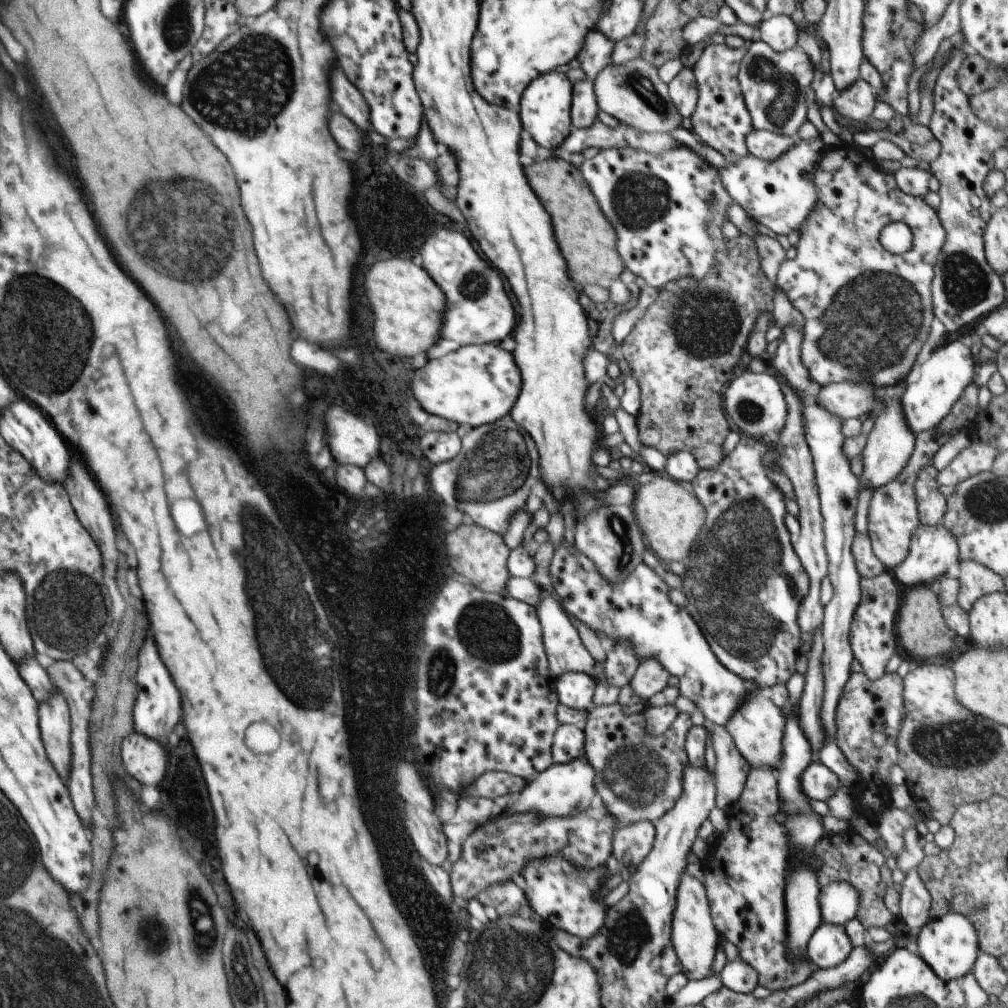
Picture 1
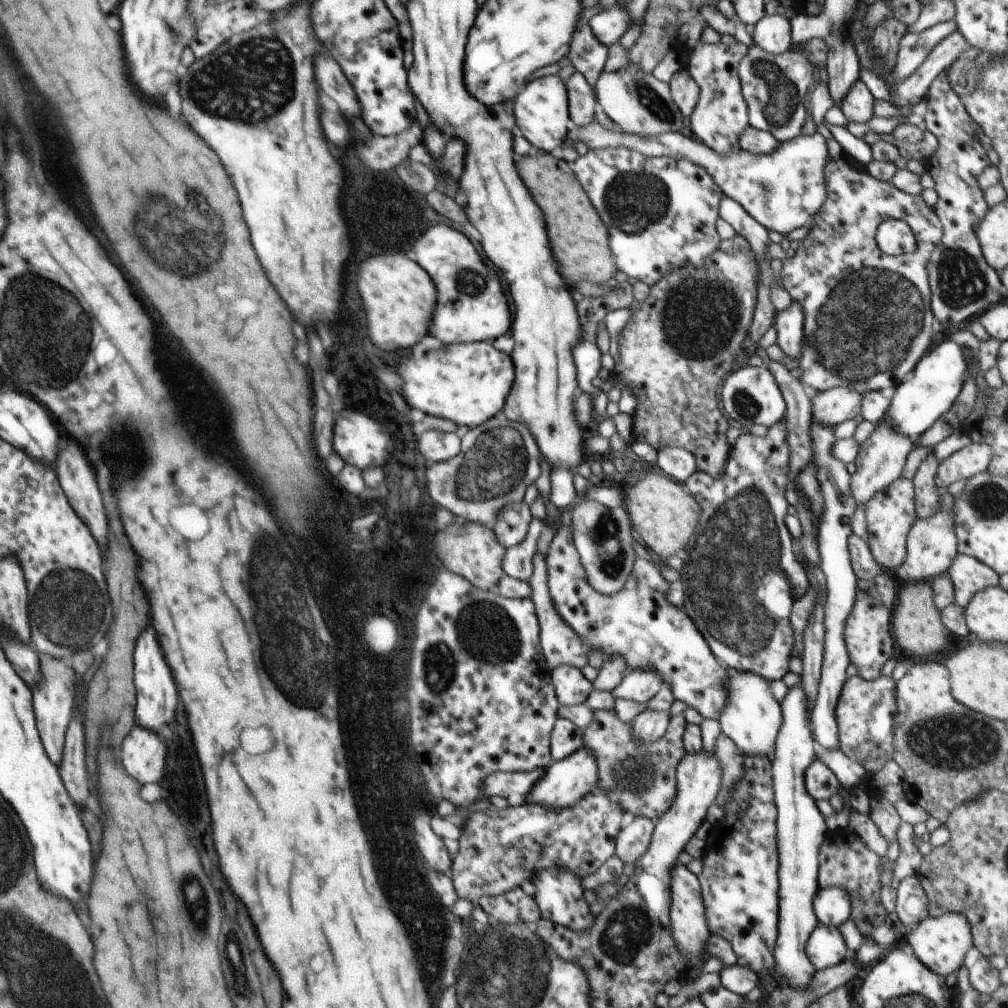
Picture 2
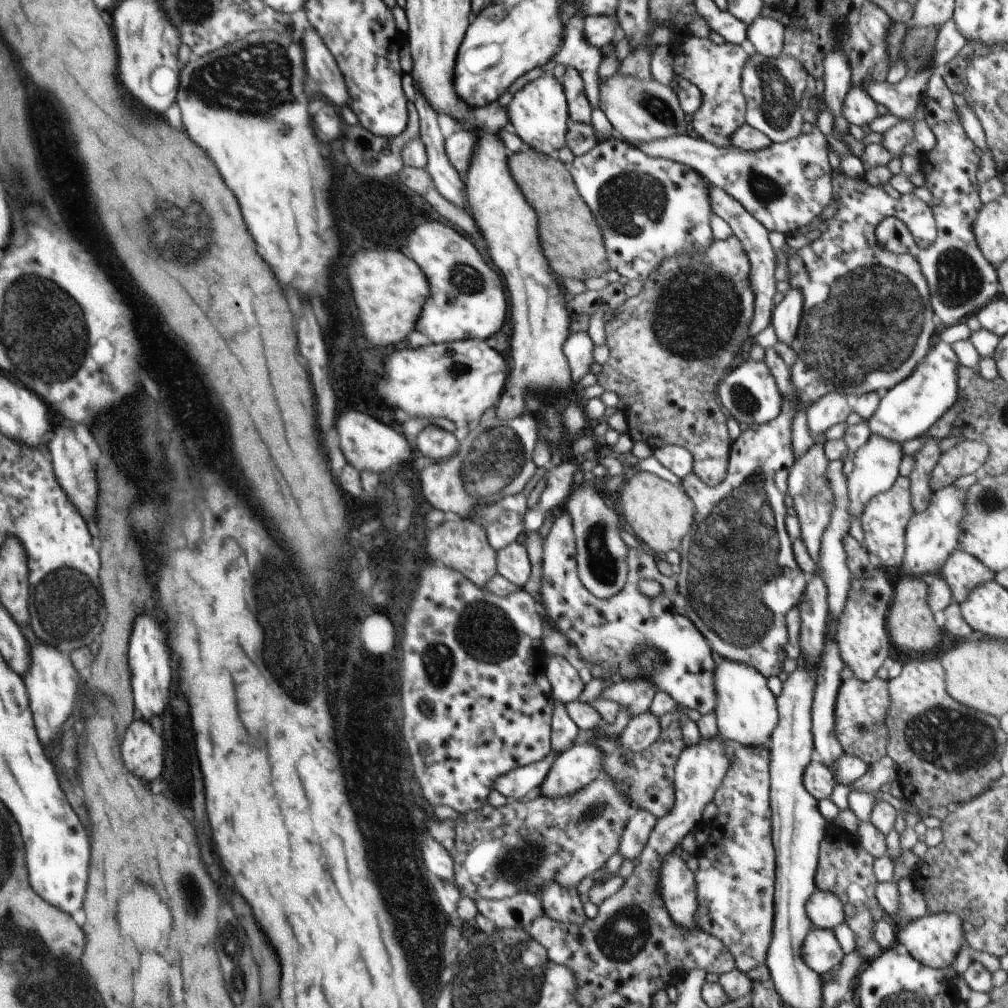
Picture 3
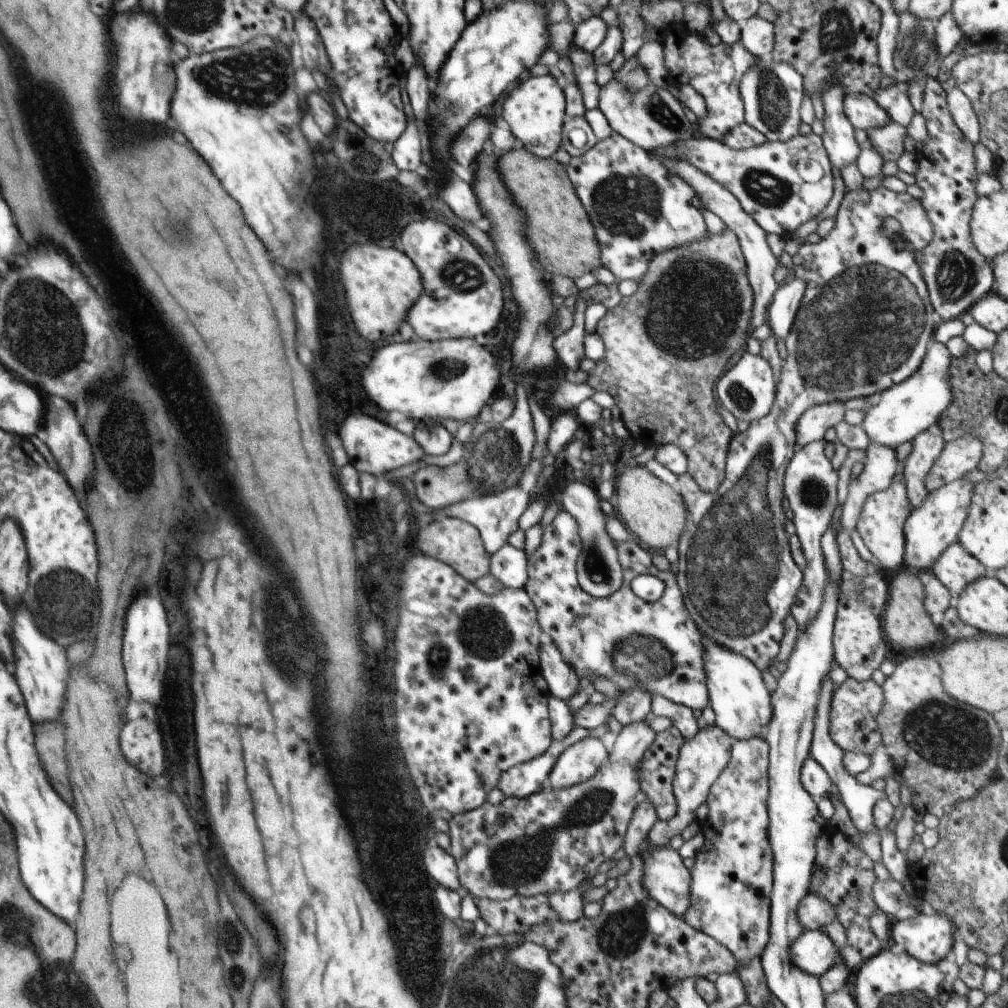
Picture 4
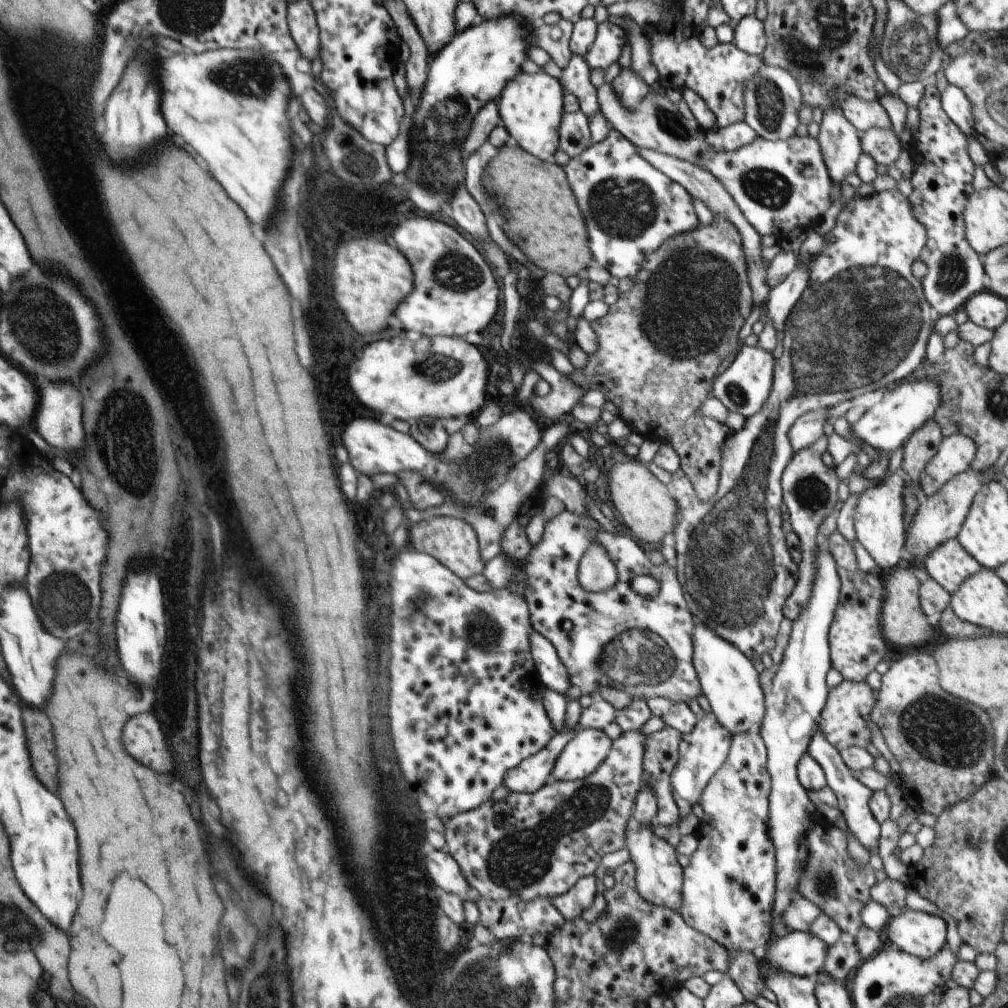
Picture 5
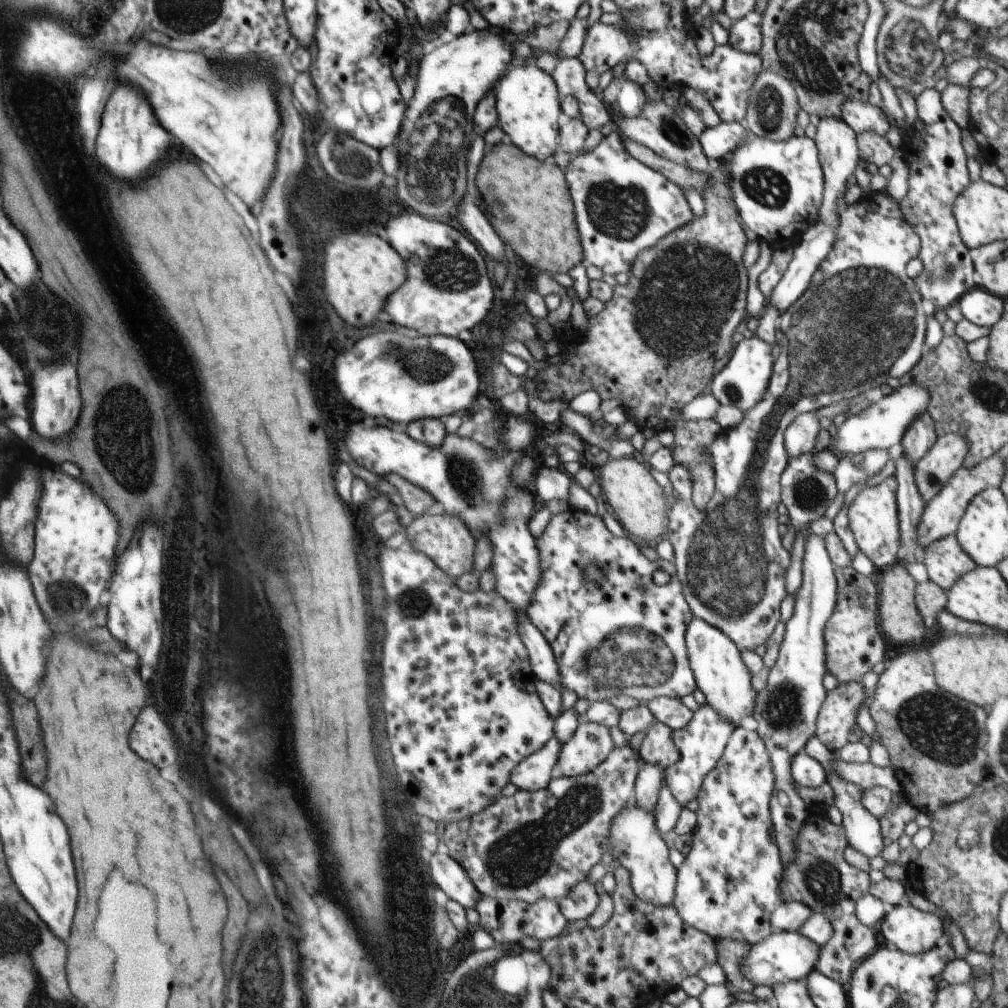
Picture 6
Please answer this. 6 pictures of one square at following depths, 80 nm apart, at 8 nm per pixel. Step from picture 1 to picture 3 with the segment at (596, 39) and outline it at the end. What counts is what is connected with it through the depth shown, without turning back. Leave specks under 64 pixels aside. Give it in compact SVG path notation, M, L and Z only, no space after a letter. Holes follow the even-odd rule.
M577 11L568 22L563 23L565 31L563 42L552 57L558 64L575 68L580 73L586 96L596 109L599 106L599 64L603 57L601 49L586 44L584 38L586 17L582 12Z

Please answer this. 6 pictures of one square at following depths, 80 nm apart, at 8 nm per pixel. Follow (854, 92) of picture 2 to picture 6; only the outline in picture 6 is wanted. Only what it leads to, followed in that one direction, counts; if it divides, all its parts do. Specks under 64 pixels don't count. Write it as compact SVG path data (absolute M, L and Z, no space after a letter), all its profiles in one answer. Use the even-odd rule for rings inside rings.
M848 99L841 106L841 119L854 130L856 134L863 132L877 132L880 136L890 130L891 122L887 114L868 100Z

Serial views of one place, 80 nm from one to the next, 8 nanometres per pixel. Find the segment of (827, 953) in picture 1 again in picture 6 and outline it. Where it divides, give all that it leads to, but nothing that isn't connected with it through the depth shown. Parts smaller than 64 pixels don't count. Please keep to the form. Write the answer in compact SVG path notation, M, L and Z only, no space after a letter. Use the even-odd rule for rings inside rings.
M782 931L752 945L748 956L741 961L741 971L756 987L762 984L771 987L777 982L792 979L804 981L812 971L816 970L819 950L819 945L798 931Z

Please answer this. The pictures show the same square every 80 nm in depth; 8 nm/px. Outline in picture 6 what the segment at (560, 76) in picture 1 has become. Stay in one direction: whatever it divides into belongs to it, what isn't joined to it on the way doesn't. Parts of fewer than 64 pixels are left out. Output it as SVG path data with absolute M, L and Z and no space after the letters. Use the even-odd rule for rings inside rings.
M531 61L526 66L512 68L500 77L494 93L498 126L520 150L544 162L560 148L558 138L562 100L552 75L538 69Z

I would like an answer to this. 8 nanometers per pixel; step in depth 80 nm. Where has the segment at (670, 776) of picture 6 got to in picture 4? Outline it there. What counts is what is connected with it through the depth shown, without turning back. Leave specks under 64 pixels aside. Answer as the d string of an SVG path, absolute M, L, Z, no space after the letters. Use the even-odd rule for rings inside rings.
M715 724L706 729L700 729L692 739L685 739L679 750L679 757L675 766L673 793L676 797L676 814L667 821L656 822L654 829L648 833L647 840L652 849L670 846L673 836L680 834L684 828L695 821L697 809L707 802L709 791L720 774L726 769L731 760L731 737L725 734Z

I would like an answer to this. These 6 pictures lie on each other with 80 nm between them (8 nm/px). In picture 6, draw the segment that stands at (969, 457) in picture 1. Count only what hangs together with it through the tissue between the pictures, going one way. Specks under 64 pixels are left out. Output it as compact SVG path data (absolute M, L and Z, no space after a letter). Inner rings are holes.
M959 432L937 437L934 446L914 466L915 483L924 502L934 498L963 466L968 451L968 441Z

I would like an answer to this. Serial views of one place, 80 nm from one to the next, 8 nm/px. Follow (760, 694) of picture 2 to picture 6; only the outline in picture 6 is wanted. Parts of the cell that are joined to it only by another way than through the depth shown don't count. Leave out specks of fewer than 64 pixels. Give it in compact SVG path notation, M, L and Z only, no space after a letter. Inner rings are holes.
M693 617L690 621L685 639L689 665L693 670L697 688L706 697L707 704L734 728L742 727L742 720L753 716L755 712L757 692L752 687L752 674L738 647L721 630L698 617Z

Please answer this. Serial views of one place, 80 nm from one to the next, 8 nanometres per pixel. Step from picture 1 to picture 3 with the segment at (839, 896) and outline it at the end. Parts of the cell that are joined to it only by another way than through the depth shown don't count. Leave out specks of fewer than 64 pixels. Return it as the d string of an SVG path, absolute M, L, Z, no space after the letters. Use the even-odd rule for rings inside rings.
M816 890L804 904L814 929L834 929L844 923L844 910L836 894Z

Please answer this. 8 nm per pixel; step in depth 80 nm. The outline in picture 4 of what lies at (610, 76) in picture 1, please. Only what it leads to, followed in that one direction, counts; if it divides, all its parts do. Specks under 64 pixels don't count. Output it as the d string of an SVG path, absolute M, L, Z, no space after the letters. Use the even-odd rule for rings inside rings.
M610 80L600 88L598 108L615 133L648 152L682 140L704 138L700 122L690 122L684 114L683 105L667 89L656 84L649 83L641 90L631 91L624 83Z

